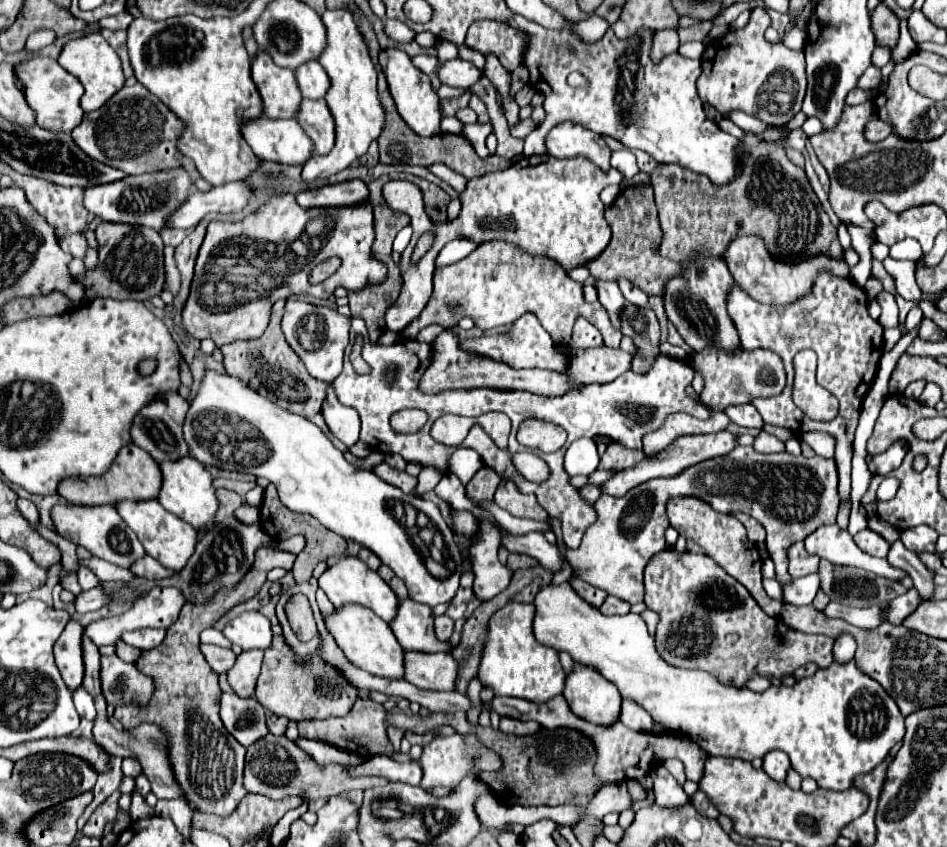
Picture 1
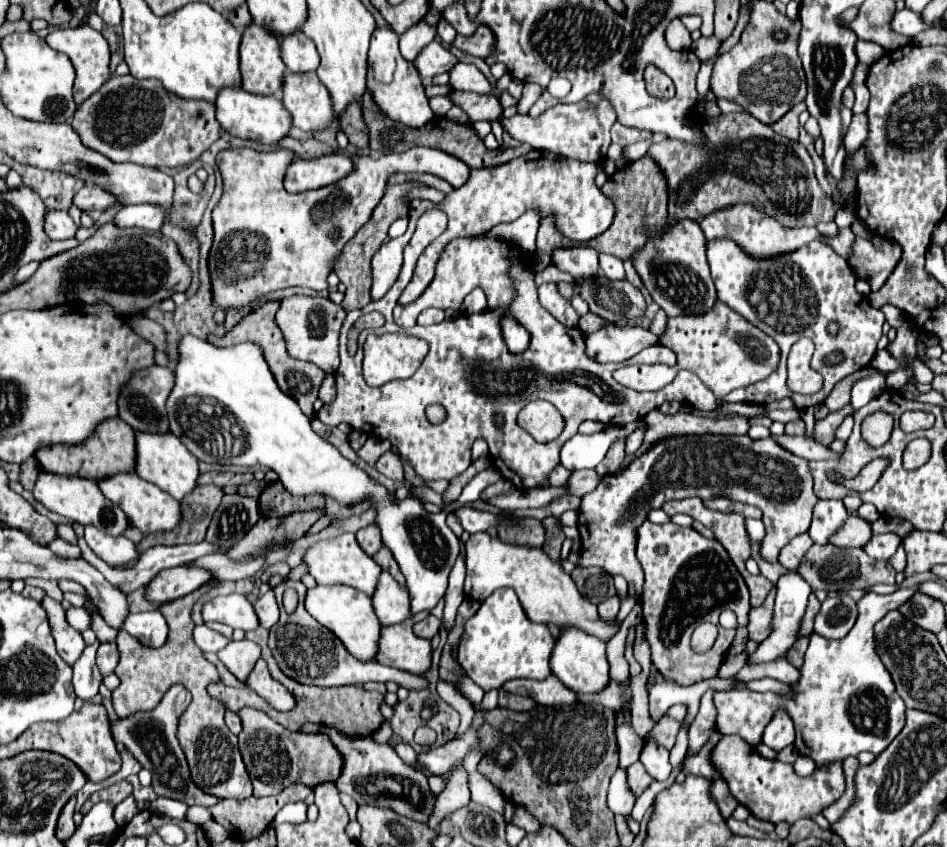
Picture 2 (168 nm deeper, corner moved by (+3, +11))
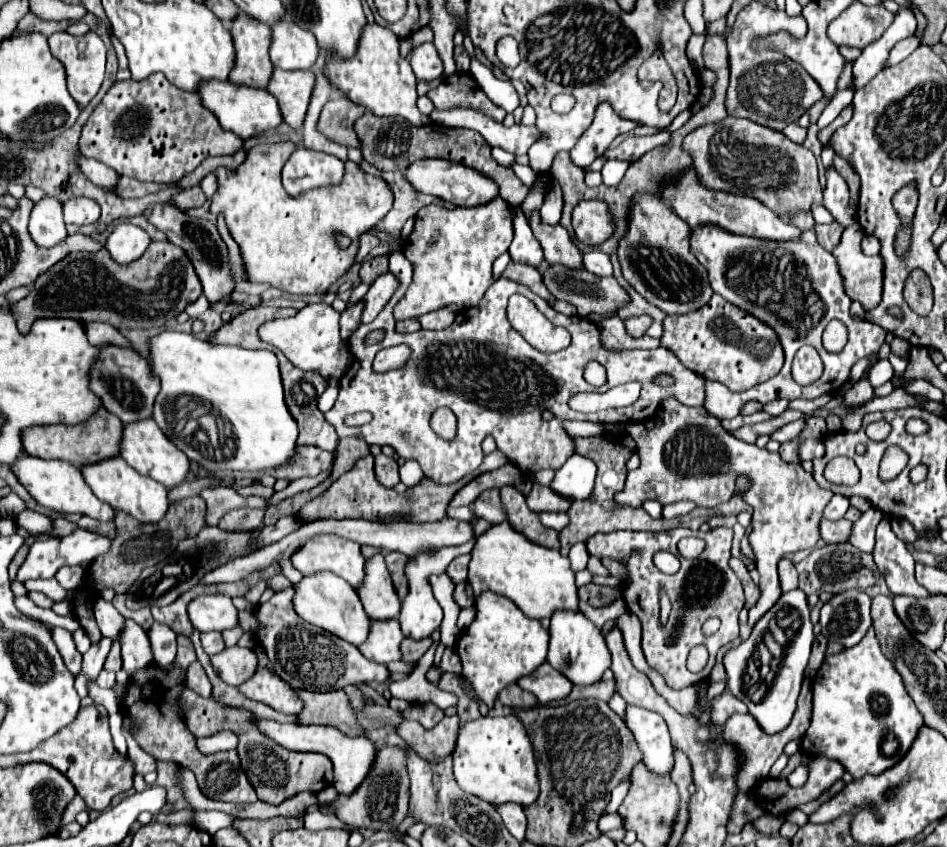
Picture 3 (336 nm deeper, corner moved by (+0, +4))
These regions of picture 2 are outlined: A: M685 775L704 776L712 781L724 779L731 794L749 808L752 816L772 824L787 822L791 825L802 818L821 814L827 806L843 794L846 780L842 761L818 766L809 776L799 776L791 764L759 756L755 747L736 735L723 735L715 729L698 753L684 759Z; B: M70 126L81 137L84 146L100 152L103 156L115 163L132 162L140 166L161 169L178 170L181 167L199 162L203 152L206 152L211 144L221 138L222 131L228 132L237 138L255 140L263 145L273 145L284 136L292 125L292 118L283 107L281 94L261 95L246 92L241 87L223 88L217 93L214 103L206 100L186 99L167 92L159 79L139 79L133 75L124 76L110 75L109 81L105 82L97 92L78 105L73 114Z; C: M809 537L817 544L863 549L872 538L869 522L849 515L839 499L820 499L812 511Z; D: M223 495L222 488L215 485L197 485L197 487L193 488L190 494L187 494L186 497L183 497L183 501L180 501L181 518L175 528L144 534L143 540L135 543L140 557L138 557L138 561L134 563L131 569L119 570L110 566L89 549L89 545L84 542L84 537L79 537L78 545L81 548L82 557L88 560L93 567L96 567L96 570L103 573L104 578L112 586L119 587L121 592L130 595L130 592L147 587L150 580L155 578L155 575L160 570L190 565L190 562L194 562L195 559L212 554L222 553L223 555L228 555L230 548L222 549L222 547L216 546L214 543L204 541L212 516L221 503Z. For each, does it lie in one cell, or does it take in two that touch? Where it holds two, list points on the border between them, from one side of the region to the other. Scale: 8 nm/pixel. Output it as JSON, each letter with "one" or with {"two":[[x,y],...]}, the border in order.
{"A":{"two":[[724,735],[714,746],[712,753],[712,760],[722,778]]},"B":{"two":[[214,103],[215,118],[224,130]]},"C":{"two":[[848,514],[828,538],[829,542]]},"D":{"two":[[203,541],[175,545],[155,545],[140,555]]}}

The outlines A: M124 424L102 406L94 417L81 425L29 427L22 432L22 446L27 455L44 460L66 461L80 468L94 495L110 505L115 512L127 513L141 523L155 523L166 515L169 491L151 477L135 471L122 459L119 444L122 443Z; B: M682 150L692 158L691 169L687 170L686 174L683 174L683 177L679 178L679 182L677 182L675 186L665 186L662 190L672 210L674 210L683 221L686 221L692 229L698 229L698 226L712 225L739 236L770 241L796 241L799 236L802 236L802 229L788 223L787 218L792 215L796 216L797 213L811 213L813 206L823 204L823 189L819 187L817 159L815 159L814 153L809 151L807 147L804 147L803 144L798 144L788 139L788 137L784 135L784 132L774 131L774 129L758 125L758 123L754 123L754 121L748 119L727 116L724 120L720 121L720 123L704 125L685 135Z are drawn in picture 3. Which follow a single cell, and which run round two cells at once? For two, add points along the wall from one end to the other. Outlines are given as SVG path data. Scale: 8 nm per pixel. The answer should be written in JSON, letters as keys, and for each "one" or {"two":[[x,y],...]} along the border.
{"A":{"two":[[120,456],[105,458],[94,464],[86,464],[79,467]]},"B":{"two":[[691,168],[694,170],[697,179],[707,188],[756,198],[786,220]]}}

